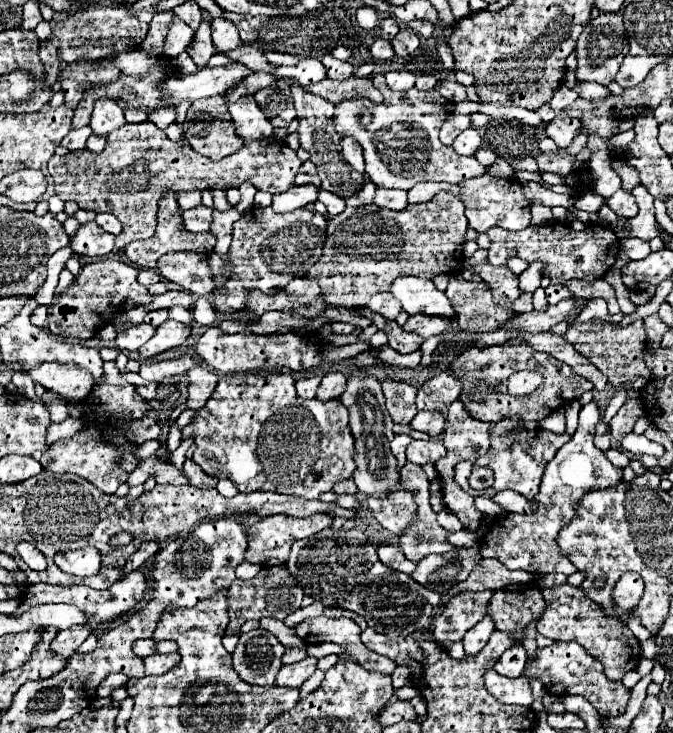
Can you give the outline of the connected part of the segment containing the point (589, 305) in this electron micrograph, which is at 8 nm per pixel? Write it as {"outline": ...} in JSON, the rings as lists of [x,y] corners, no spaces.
{"outline":[[[593,298],[586,302],[586,305],[584,305],[582,312],[577,317],[576,321],[578,321],[578,323],[582,323],[592,318],[600,318],[616,324],[619,323],[624,317],[625,314],[622,312],[619,312],[617,315],[610,316],[607,311],[606,301],[602,298]]]}

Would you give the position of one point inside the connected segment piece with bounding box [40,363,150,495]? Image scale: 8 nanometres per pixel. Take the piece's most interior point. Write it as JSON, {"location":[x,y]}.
{"location":[90,453]}

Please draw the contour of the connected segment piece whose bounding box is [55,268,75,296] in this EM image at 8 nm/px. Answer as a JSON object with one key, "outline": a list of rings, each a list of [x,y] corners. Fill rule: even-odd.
{"outline":[[[64,268],[59,275],[58,286],[55,289],[55,296],[62,294],[72,283],[75,276],[66,268]]]}

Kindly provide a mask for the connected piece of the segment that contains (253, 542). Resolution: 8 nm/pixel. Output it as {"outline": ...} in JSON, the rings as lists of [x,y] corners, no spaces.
{"outline":[[[270,515],[264,517],[262,521],[254,523],[252,527],[248,527],[248,549],[246,549],[246,561],[248,563],[258,563],[258,565],[282,565],[288,561],[290,555],[290,547],[296,539],[304,539],[304,537],[312,537],[318,531],[326,529],[330,523],[334,521],[334,517],[326,515],[312,515],[306,519],[296,519],[296,517],[288,517],[288,515]]]}

